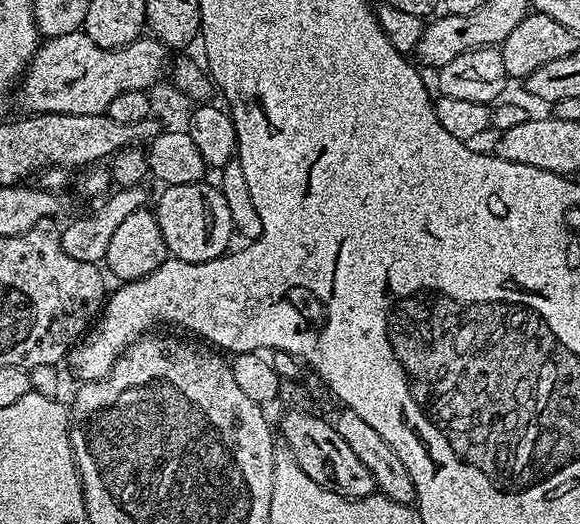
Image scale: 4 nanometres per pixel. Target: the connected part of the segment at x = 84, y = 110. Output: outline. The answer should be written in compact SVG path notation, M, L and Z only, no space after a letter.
M81 31L69 33L68 35L60 35L59 37L45 38L39 44L38 49L34 53L34 58L30 64L26 66L21 78L20 84L16 89L16 97L18 93L18 101L23 105L27 114L33 115L36 113L67 113L68 115L92 115L93 113L105 113L109 110L112 99L116 99L120 95L124 95L128 91L150 91L153 90L153 85L162 77L162 72L167 72L168 61L166 65L166 56L168 50L157 37L153 35L143 35L137 41L133 41L131 45L127 45L125 49L105 49L104 47L96 47L96 43L92 43L92 39L88 39L88 35Z

